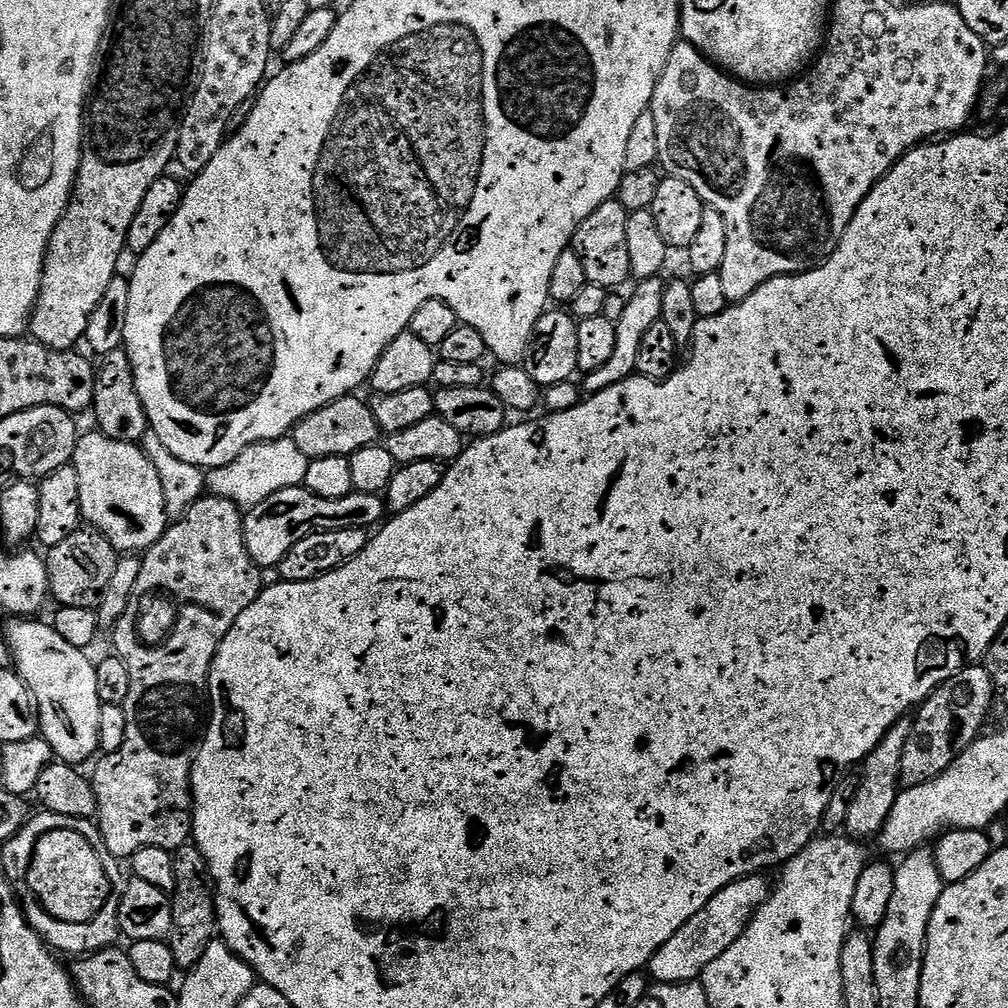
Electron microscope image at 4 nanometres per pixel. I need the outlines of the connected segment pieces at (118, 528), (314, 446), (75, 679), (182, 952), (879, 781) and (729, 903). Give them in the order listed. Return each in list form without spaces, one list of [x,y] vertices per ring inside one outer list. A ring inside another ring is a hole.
[[[91,430],[79,437],[70,463],[78,470],[78,491],[82,493],[82,514],[84,520],[95,528],[116,547],[120,554],[140,554],[150,547],[170,523],[166,508],[166,494],[162,492],[162,478],[154,470],[154,462],[146,455],[139,443],[118,442],[109,436],[103,436],[98,430]]]
[[[356,394],[343,396],[299,420],[290,433],[294,446],[298,446],[298,450],[302,450],[309,460],[317,460],[353,456],[358,450],[377,443],[382,433],[372,413],[372,405],[367,399],[359,400],[358,397]]]
[[[40,618],[9,621],[2,628],[2,634],[8,639],[15,671],[36,697],[40,732],[44,740],[50,742],[53,757],[73,766],[83,765],[83,760],[91,761],[100,752],[101,702],[95,663],[91,659],[88,661],[89,653],[85,649],[70,646],[51,623],[43,624]]]
[[[189,842],[174,852],[174,874],[176,891],[171,893],[173,906],[173,928],[170,943],[174,950],[174,962],[177,969],[193,968],[206,954],[206,946],[217,939],[216,898],[213,885],[210,883],[208,863],[195,843]]]
[[[903,716],[874,746],[874,750],[869,754],[862,765],[864,777],[860,780],[860,789],[856,792],[856,797],[848,804],[848,817],[844,824],[847,835],[852,838],[864,838],[860,836],[879,837],[884,831],[884,823],[890,818],[890,812],[894,810],[896,799],[900,796],[902,785],[900,782],[900,771],[902,770],[902,750],[906,750],[906,742],[910,742],[910,730],[912,729],[913,717]]]
[[[764,874],[744,876],[730,886],[718,890],[718,894],[714,894],[714,898],[710,898],[710,902],[706,902],[706,906],[702,906],[702,910],[698,910],[698,914],[694,914],[694,918],[690,918],[690,922],[686,922],[686,926],[682,926],[682,930],[678,930],[678,934],[674,934],[674,938],[670,938],[670,942],[666,942],[666,946],[662,946],[656,951],[654,958],[647,966],[647,975],[658,984],[699,981],[704,975],[706,966],[710,966],[710,962],[714,962],[714,958],[718,958],[718,954],[722,954],[727,948],[734,946],[734,942],[738,942],[738,938],[746,930],[746,926],[752,921],[758,909],[768,901],[770,895],[768,878]]]

